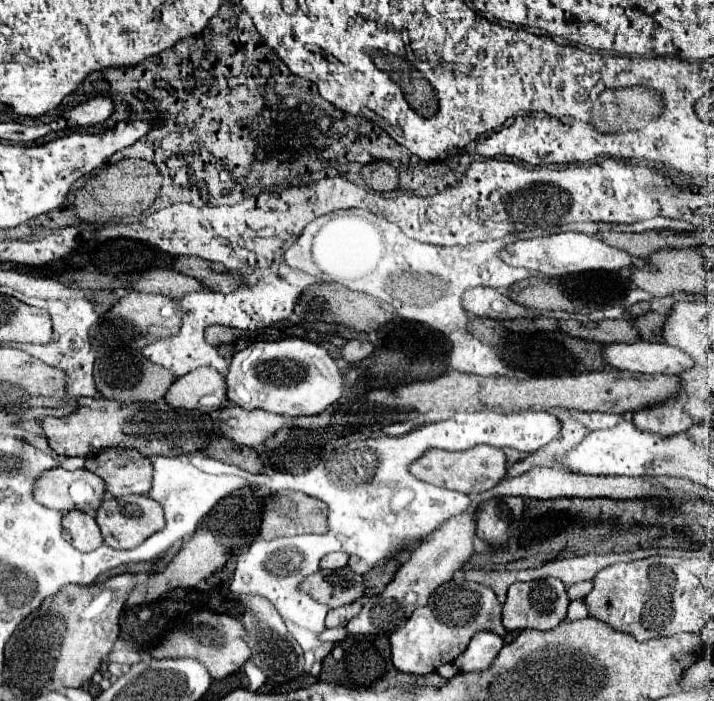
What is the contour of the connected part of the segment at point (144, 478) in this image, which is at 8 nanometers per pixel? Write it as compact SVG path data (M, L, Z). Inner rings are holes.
M103 448L85 458L85 468L103 478L111 496L147 494L151 490L153 466L147 456L131 448Z

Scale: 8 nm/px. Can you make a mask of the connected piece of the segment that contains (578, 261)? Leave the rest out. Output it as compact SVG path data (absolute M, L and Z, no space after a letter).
M561 232L561 234L549 234L549 236L537 236L529 240L517 240L513 244L507 244L499 258L509 266L521 266L545 276L565 276L565 274L579 274L587 270L621 270L633 266L633 258L605 242L601 242L595 236L579 234L579 232Z

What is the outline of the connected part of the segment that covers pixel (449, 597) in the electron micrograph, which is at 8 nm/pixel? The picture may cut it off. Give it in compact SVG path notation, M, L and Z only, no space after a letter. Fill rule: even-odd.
M465 580L441 584L429 598L429 604L417 608L407 624L391 634L391 660L397 670L407 674L429 674L445 662L453 662L469 644L477 630L507 634L501 620L502 604L491 588Z

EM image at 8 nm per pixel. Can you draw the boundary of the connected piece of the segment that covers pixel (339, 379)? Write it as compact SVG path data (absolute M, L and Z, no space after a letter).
M301 338L275 342L251 342L231 358L225 374L227 398L243 410L267 410L281 416L313 416L341 400L345 394L343 376L335 360L319 344Z

